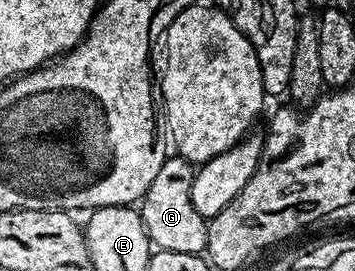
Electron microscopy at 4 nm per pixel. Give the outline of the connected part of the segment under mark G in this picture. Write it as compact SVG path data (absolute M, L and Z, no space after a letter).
M180 155L166 156L163 167L159 167L159 175L151 179L151 187L147 187L144 197L139 202L141 221L149 232L149 240L158 250L179 251L180 253L206 252L209 244L207 218L195 211L195 203L191 203L191 183L195 169L190 162Z

